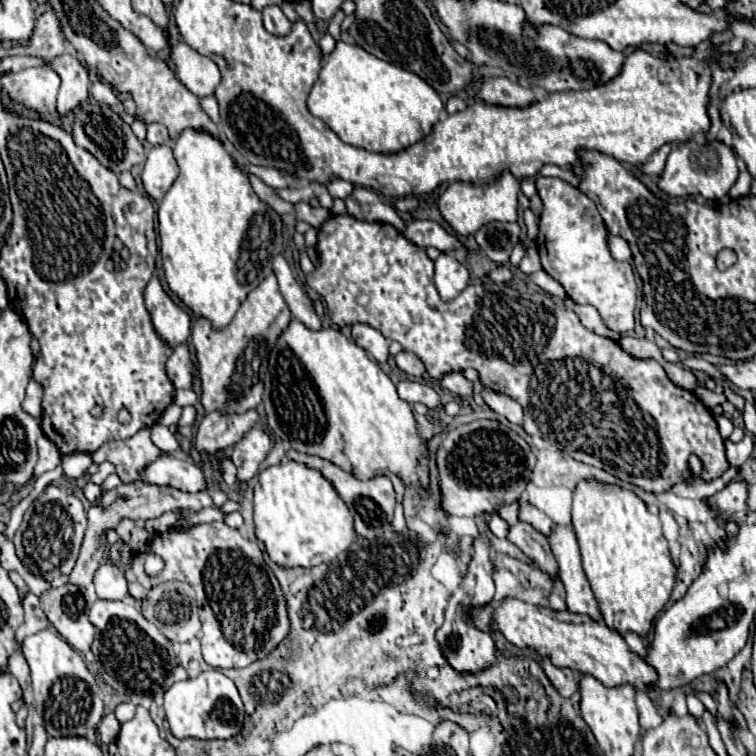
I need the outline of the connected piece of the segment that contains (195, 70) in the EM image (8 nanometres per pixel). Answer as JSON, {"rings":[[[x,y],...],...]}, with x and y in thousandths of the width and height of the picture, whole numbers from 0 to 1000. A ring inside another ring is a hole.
{"rings":[[[238,56],[238,58],[228,61],[228,79],[233,85],[235,106],[254,124],[259,124],[262,130],[272,130],[272,127],[283,124],[294,101],[291,101],[288,87],[278,77],[265,74],[249,58]]]}

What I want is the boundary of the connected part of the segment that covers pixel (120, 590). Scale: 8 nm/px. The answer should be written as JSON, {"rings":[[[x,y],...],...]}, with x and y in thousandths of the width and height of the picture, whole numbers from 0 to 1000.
{"rings":[[[148,743],[132,746],[124,762],[127,786],[135,794],[164,794],[169,788],[169,770],[164,765],[164,754]]]}

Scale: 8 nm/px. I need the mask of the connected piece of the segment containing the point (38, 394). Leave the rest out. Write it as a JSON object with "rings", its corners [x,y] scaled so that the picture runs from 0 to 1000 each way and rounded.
{"rings":[[[45,503],[37,505],[34,526],[29,532],[29,540],[32,540],[32,545],[37,545],[45,553],[53,553],[56,550],[56,513]]]}

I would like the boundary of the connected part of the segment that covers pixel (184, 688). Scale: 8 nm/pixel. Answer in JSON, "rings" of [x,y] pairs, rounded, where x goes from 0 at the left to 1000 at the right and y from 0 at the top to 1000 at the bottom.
{"rings":[[[275,886],[262,897],[233,902],[217,921],[217,939],[225,968],[233,976],[302,979],[315,974],[323,958],[323,931],[317,926],[315,910],[291,886]]]}

